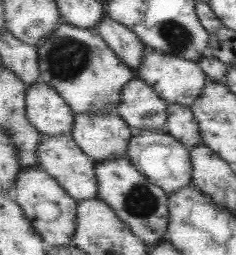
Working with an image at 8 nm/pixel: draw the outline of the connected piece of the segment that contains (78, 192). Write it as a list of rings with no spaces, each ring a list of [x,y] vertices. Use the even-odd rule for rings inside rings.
[[[42,134],[38,154],[41,166],[53,174],[53,177],[56,177],[60,184],[79,202],[98,197],[100,192],[99,178],[97,177],[98,162],[77,144],[74,134],[56,137]]]

